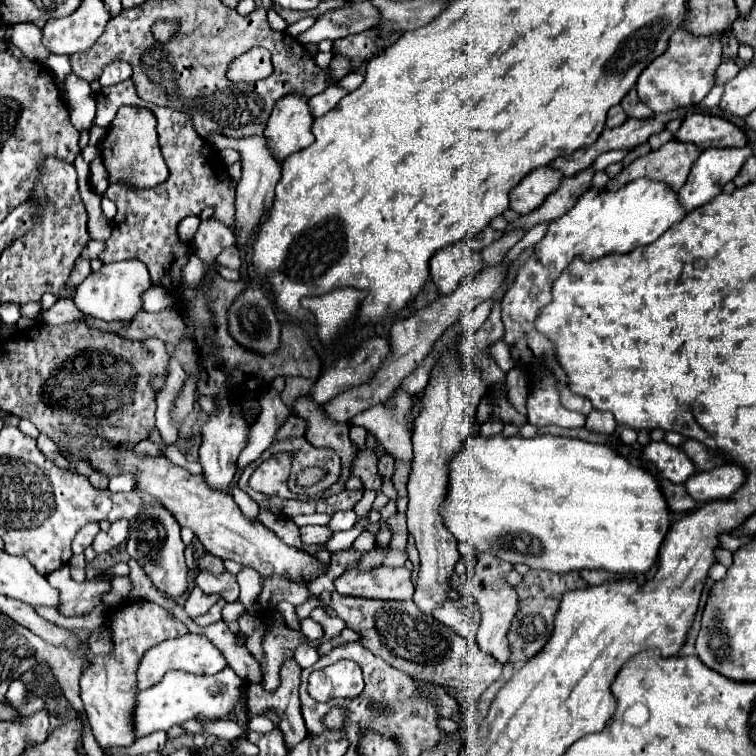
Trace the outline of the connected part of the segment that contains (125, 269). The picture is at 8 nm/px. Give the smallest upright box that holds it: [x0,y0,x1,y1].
[72,260,152,322]

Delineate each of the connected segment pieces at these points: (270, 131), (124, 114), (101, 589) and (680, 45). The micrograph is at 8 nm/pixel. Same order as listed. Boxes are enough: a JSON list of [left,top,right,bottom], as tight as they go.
[[264,92,314,162],[100,106,168,188],[48,562,128,616],[636,12,722,114]]

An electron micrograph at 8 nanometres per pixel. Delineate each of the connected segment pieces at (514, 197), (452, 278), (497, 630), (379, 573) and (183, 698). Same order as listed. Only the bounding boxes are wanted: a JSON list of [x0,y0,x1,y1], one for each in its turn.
[[510,166,564,214],[430,242,482,295],[472,552,518,664],[334,562,414,600],[136,668,246,738]]

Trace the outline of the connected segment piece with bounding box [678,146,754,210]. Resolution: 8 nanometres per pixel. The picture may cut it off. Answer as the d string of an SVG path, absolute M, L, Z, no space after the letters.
M750 146L744 148L706 148L700 158L694 162L694 168L690 170L690 176L684 184L684 188L678 192L678 196L682 198L682 204L686 210L694 210L706 202L710 202L712 198L718 196L718 192L722 192L722 186L730 180L734 180L734 176L740 172L740 168L744 166L744 162L754 154L754 150Z

